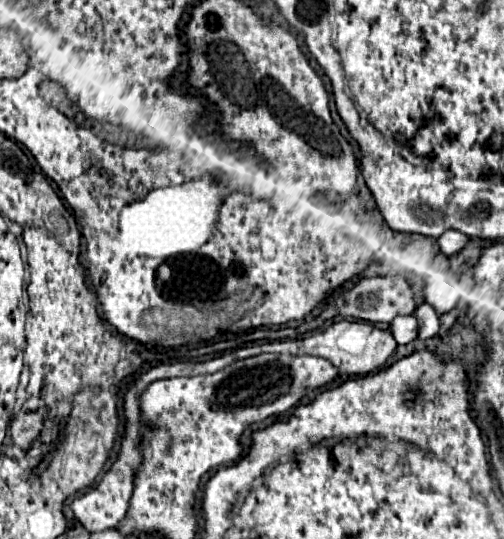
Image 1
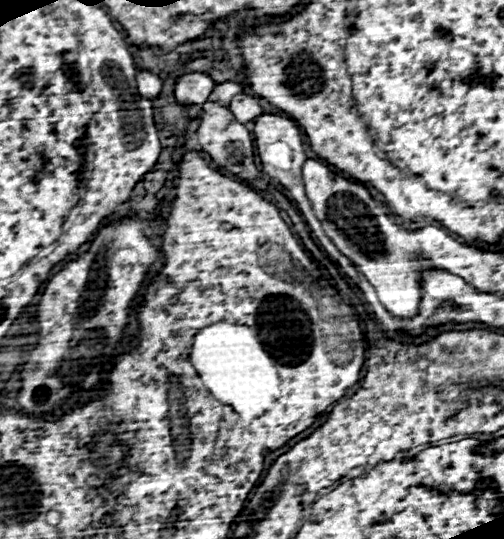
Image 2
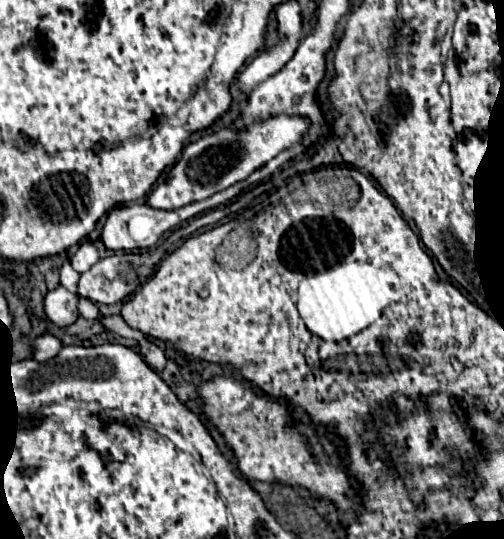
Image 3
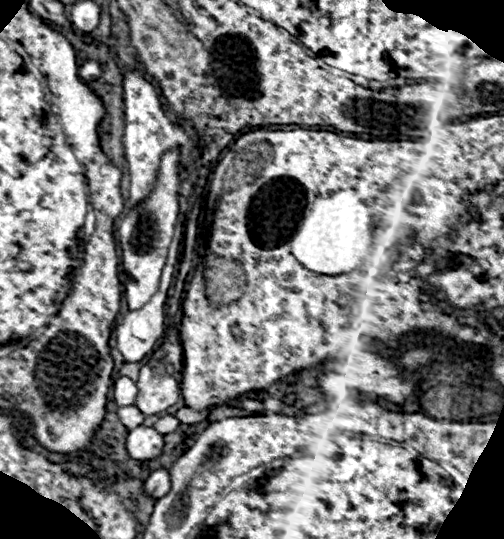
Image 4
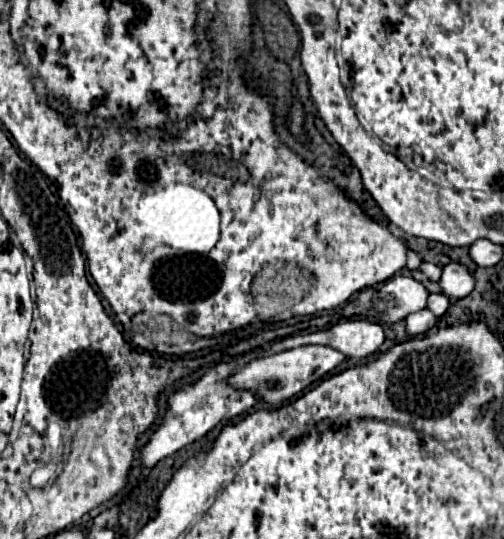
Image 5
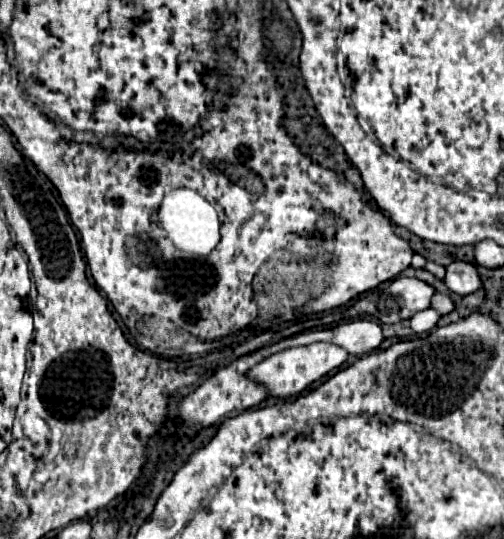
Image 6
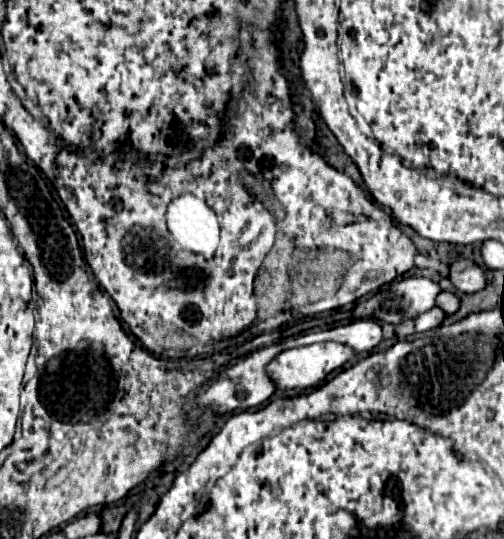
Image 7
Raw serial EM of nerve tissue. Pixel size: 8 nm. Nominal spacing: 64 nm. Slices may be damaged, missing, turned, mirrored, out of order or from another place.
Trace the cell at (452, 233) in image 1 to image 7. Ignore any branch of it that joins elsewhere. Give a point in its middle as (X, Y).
(496, 256)

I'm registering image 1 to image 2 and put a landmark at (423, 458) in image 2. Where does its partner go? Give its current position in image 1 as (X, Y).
(18, 357)

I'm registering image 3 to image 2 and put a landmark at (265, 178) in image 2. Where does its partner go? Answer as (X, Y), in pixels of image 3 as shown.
(163, 244)

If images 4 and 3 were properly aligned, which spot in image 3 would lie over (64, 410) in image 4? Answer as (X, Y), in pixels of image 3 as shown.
(25, 229)

